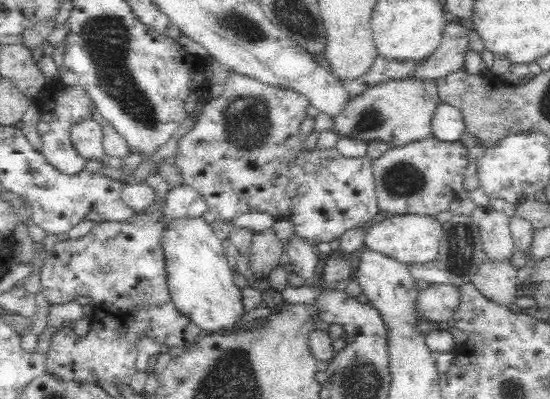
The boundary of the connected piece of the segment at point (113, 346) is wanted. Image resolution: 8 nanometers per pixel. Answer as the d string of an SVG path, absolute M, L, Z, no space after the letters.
M153 170L145 178L147 189L151 189L151 202L139 213L127 220L101 220L87 236L77 240L57 242L47 254L42 266L40 280L42 293L49 305L61 305L72 301L76 296L89 298L93 313L89 316L89 332L85 338L75 338L68 325L57 330L51 338L51 348L46 362L46 372L54 372L67 380L91 380L97 378L115 382L130 382L137 356L137 344L143 337L167 346L167 348L188 348L205 333L188 316L175 309L166 283L165 259L161 247L161 234L165 228L167 197L173 188L160 170Z

